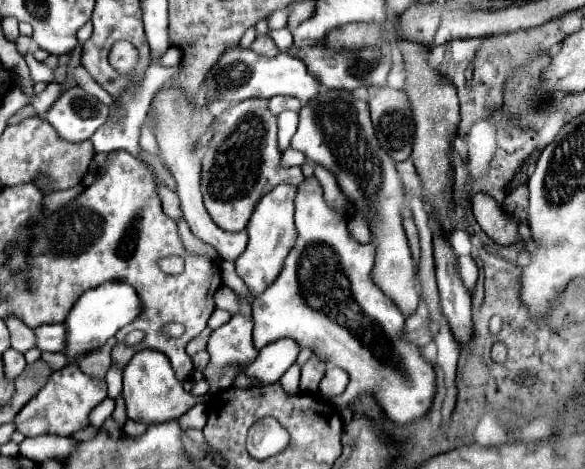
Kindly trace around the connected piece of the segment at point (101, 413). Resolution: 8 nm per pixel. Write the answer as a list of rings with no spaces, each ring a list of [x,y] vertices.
[[[107,397],[105,401],[101,401],[93,411],[91,411],[91,425],[95,425],[95,427],[101,427],[109,417],[111,417],[111,413],[113,413],[113,409],[115,409],[115,401],[111,399],[111,397]]]

